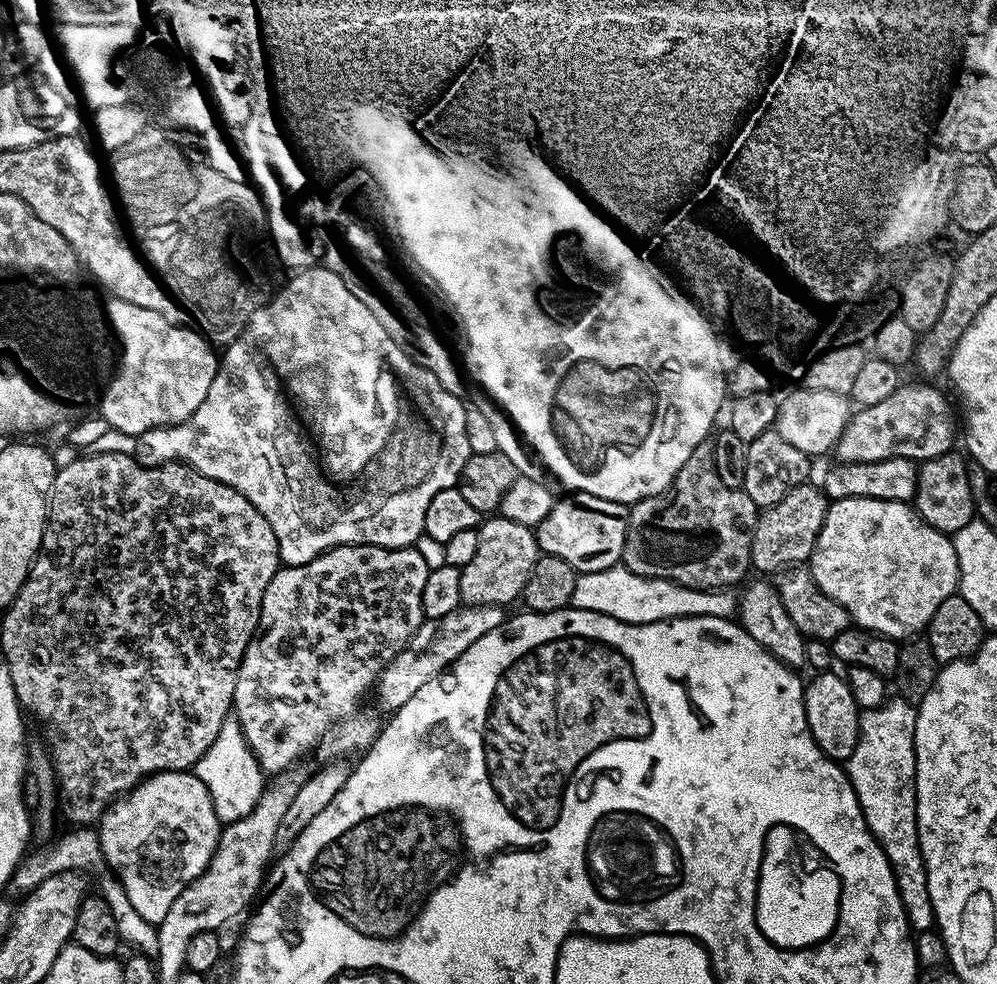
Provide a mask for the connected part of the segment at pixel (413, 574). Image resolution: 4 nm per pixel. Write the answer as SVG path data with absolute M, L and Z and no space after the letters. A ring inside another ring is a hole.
M343 544L330 549L320 556L314 557L305 564L293 564L277 568L274 578L270 578L270 586L266 586L266 594L260 607L260 621L256 634L246 646L244 657L238 670L238 678L234 686L232 706L234 718L240 723L240 733L246 738L254 758L260 764L260 771L265 774L284 774L289 771L291 764L296 764L307 752L316 748L316 756L320 762L336 762L348 758L351 752L363 754L372 747L382 727L382 720L376 716L367 716L360 712L360 699L375 689L380 675L386 670L396 655L410 642L412 635L424 623L422 610L422 589L426 587L429 568L415 546L411 548L383 548L373 544Z

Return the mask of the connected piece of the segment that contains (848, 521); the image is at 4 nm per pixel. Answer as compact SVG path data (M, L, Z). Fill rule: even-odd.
M842 498L831 501L828 505L828 513L822 522L822 530L816 539L816 545L810 557L810 571L816 585L838 606L842 606L848 611L848 619L857 628L865 628L868 632L875 632L877 636L889 636L891 640L897 642L907 641L917 634L923 633L928 627L930 618L934 618L934 610L946 602L957 591L960 582L960 571L958 570L958 554L952 545L952 536L946 532L934 530L923 518L916 513L915 507L911 503L899 500L890 502L889 500L875 500L874 498Z

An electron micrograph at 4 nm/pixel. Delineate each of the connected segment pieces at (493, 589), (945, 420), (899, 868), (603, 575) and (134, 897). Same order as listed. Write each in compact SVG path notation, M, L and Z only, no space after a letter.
M499 514L485 519L478 529L478 550L474 558L470 558L470 562L460 569L461 605L469 608L504 608L515 600L517 603L524 595L526 578L530 578L530 570L534 570L534 562L541 554L533 529L518 526L518 522L510 522L510 518Z
M908 382L901 383L900 388L894 394L890 394L890 398L886 398L883 402L878 402L878 406L870 406L869 408L860 408L853 411L851 419L848 420L846 430L842 432L842 438L838 440L834 449L834 456L841 464L849 464L850 462L882 462L886 458L906 458L907 460L914 460L923 462L930 458L940 457L942 454L951 451L954 444L954 418L952 416L952 408L947 398L936 388L931 388L931 383L920 382L924 384L908 384Z
M899 698L889 699L880 708L861 711L858 746L854 746L854 754L850 754L850 758L846 762L846 771L854 794L860 803L862 814L866 818L866 826L874 834L878 846L882 846L892 867L892 873L898 886L898 894L902 898L902 906L908 919L908 927L912 929L913 933L919 934L933 930L936 915L934 914L934 906L930 902L930 890L926 886L926 866L918 842L918 826L916 825L915 725L916 708Z
M623 564L602 571L579 573L571 605L578 609L602 613L623 624L644 625L678 617L710 616L731 619L739 605L733 589L697 589L684 587L666 579L650 579L634 574Z
M195 771L154 772L131 792L112 801L98 821L101 854L146 922L159 926L174 898L207 869L220 841L222 825L206 786Z

